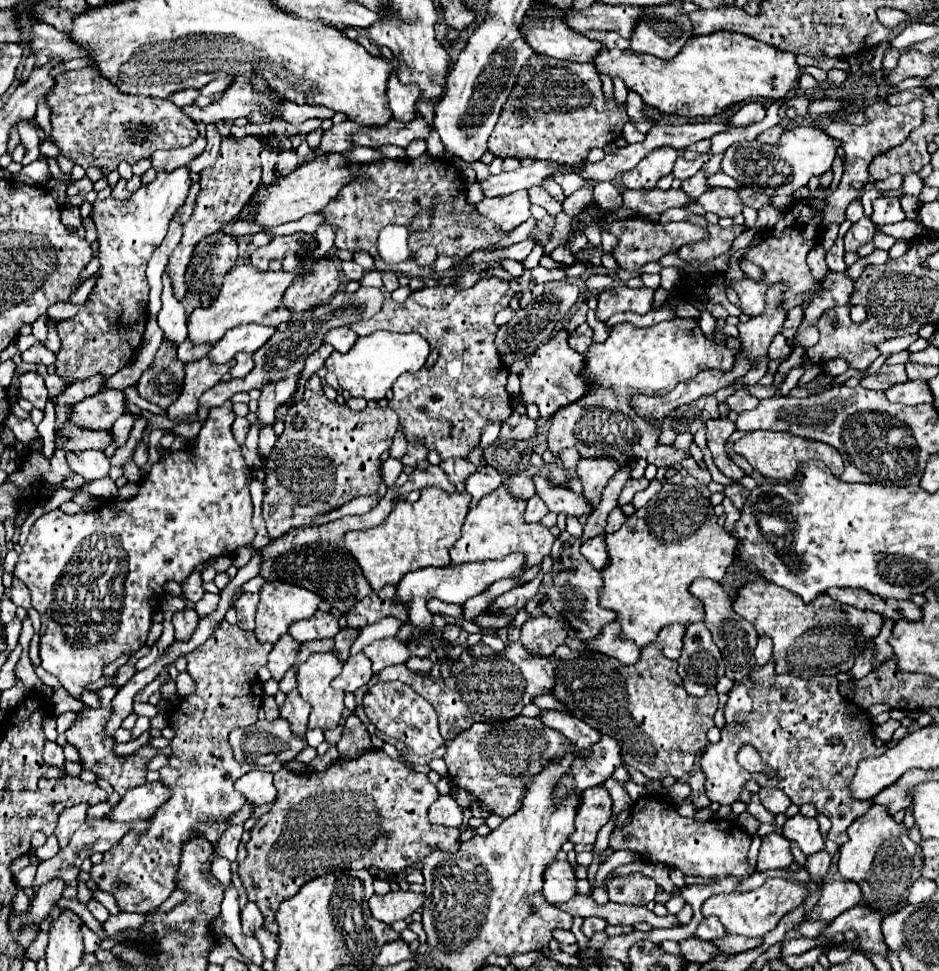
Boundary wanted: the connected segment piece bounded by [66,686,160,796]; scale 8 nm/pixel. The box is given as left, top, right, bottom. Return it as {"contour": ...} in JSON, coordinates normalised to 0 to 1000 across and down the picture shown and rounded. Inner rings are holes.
{"contour":[[[111,706],[109,711],[104,711],[106,719],[109,719],[109,727],[104,731],[89,731],[85,733],[85,744],[81,744],[81,748],[77,748],[72,754],[70,754],[70,762],[72,766],[77,766],[85,781],[87,781],[87,789],[92,793],[98,793],[104,801],[111,801],[119,807],[121,816],[126,816],[128,820],[134,818],[134,814],[143,812],[143,809],[149,809],[155,805],[155,797],[158,797],[158,783],[164,781],[166,777],[170,777],[170,770],[166,768],[160,768],[160,766],[153,766],[153,770],[149,770],[149,774],[141,774],[141,777],[134,777],[134,779],[126,779],[121,774],[124,770],[124,762],[121,758],[113,758],[113,742],[117,742],[119,737],[119,719],[121,719],[121,706]]]}

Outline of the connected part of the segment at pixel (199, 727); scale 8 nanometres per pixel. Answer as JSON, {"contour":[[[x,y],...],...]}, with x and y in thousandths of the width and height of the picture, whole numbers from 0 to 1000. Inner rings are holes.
{"contour":[[[236,639],[234,645],[228,649],[228,653],[213,667],[209,667],[198,676],[200,694],[209,702],[209,713],[177,733],[179,748],[187,754],[187,758],[181,764],[183,770],[181,787],[170,793],[173,805],[183,816],[181,824],[177,824],[177,828],[173,828],[168,836],[164,836],[164,842],[160,842],[160,853],[155,853],[155,861],[143,861],[143,857],[138,857],[138,861],[132,861],[126,869],[121,869],[121,873],[111,877],[109,888],[100,890],[96,896],[96,902],[104,910],[104,915],[109,919],[119,921],[130,939],[166,937],[187,915],[185,906],[194,884],[194,869],[211,861],[211,855],[207,851],[213,847],[243,847],[262,828],[262,824],[249,814],[249,805],[273,789],[256,787],[249,783],[247,770],[243,766],[243,756],[249,750],[266,748],[271,746],[271,742],[275,742],[273,735],[279,727],[281,711],[273,692],[277,686],[283,686],[288,667],[290,663],[275,661],[268,651],[258,651],[258,647]]]}

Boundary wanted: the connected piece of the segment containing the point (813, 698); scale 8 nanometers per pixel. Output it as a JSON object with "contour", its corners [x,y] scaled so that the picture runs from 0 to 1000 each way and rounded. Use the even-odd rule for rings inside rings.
{"contour":[[[818,682],[816,686],[799,692],[799,696],[790,698],[788,702],[782,702],[771,735],[773,735],[773,748],[769,750],[767,764],[756,766],[745,783],[748,795],[752,797],[754,822],[765,828],[782,828],[784,824],[788,824],[788,816],[797,803],[803,803],[809,809],[826,809],[839,818],[843,828],[865,828],[873,838],[882,840],[886,847],[886,855],[882,857],[882,863],[890,867],[892,871],[897,871],[903,865],[903,859],[901,859],[903,851],[929,830],[927,824],[922,826],[905,824],[903,805],[912,795],[912,787],[918,781],[939,777],[946,768],[939,768],[939,770],[931,768],[931,750],[929,750],[929,762],[927,762],[924,733],[892,715],[890,696],[869,696],[869,698],[856,700],[841,694],[826,694],[824,682]],[[886,758],[897,758],[897,764],[892,768],[886,768],[882,764]],[[790,766],[801,766],[809,774],[812,783],[826,793],[826,799],[818,801],[812,795],[797,797],[794,793],[790,793],[784,785],[784,774]]]}

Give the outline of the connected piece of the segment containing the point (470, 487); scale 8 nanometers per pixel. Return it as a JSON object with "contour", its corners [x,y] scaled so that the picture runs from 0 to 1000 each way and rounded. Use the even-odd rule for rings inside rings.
{"contour":[[[513,474],[513,482],[509,482],[494,498],[496,507],[503,511],[503,521],[507,521],[518,509],[526,507],[535,498],[535,490]]]}

